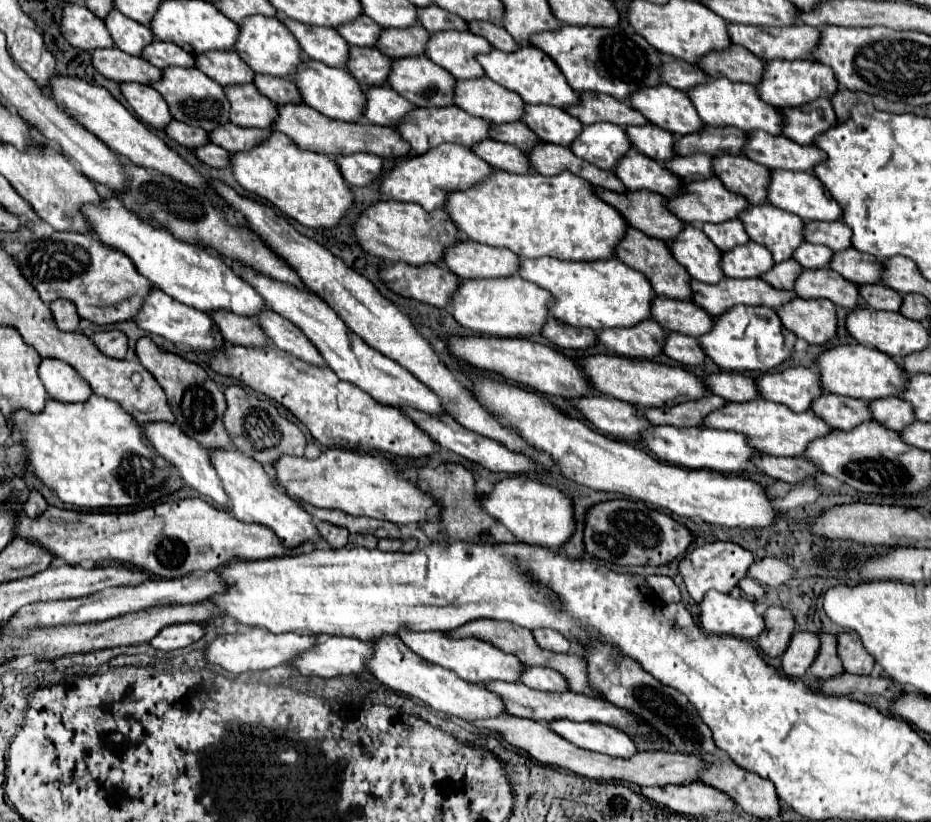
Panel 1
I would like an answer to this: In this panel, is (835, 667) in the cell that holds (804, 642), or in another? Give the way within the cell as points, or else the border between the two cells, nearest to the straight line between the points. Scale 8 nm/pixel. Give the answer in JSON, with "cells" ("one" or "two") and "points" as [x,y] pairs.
{"cells":"two","points":[[809,673],[811,665],[814,664],[815,659],[818,657],[820,651],[820,634]]}

